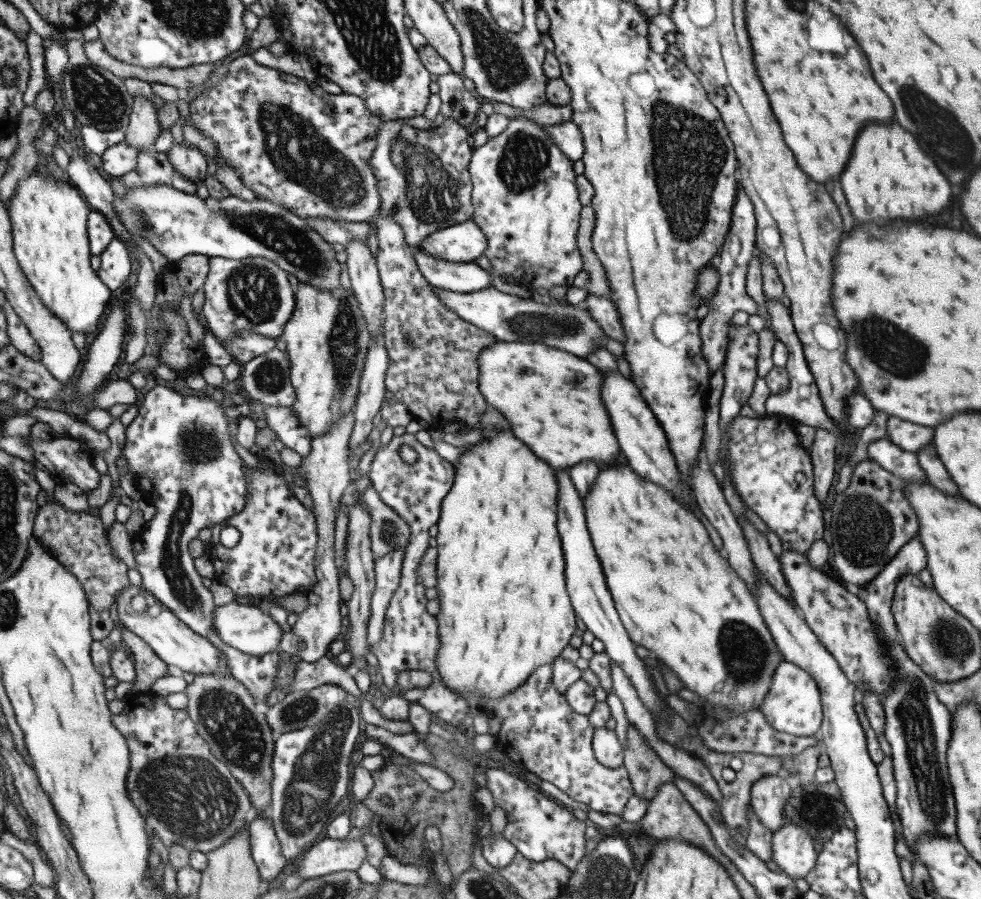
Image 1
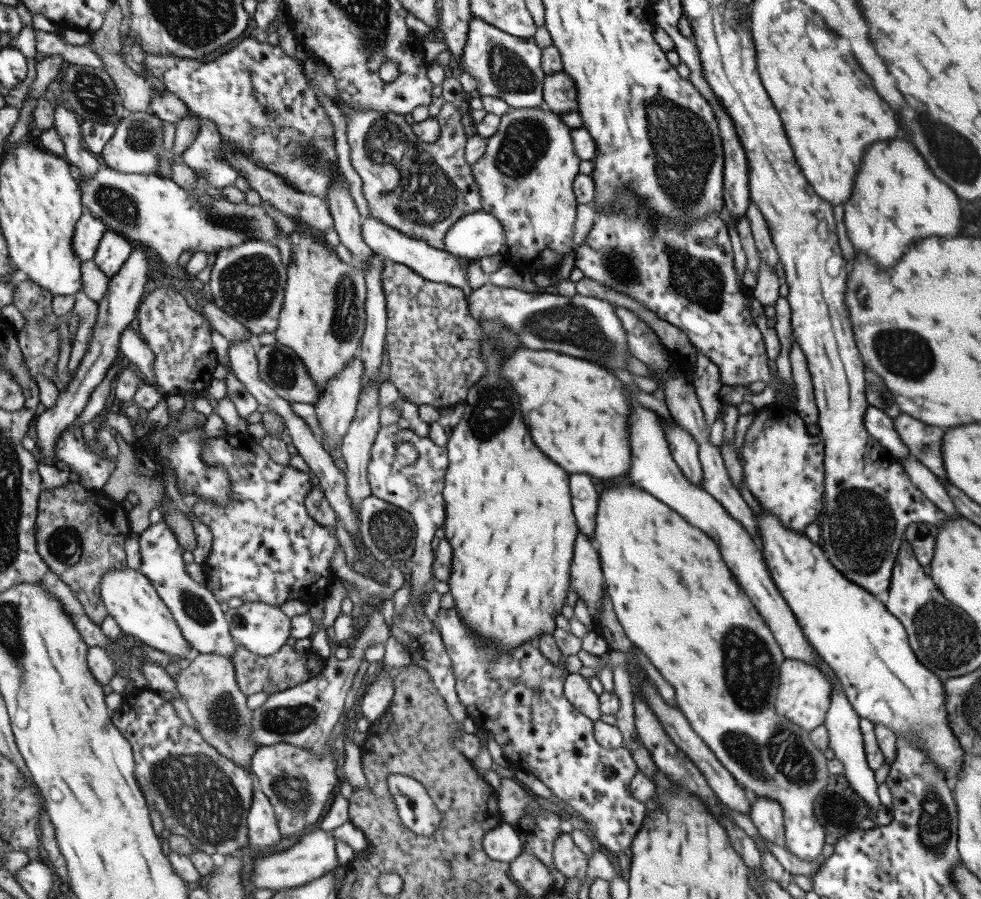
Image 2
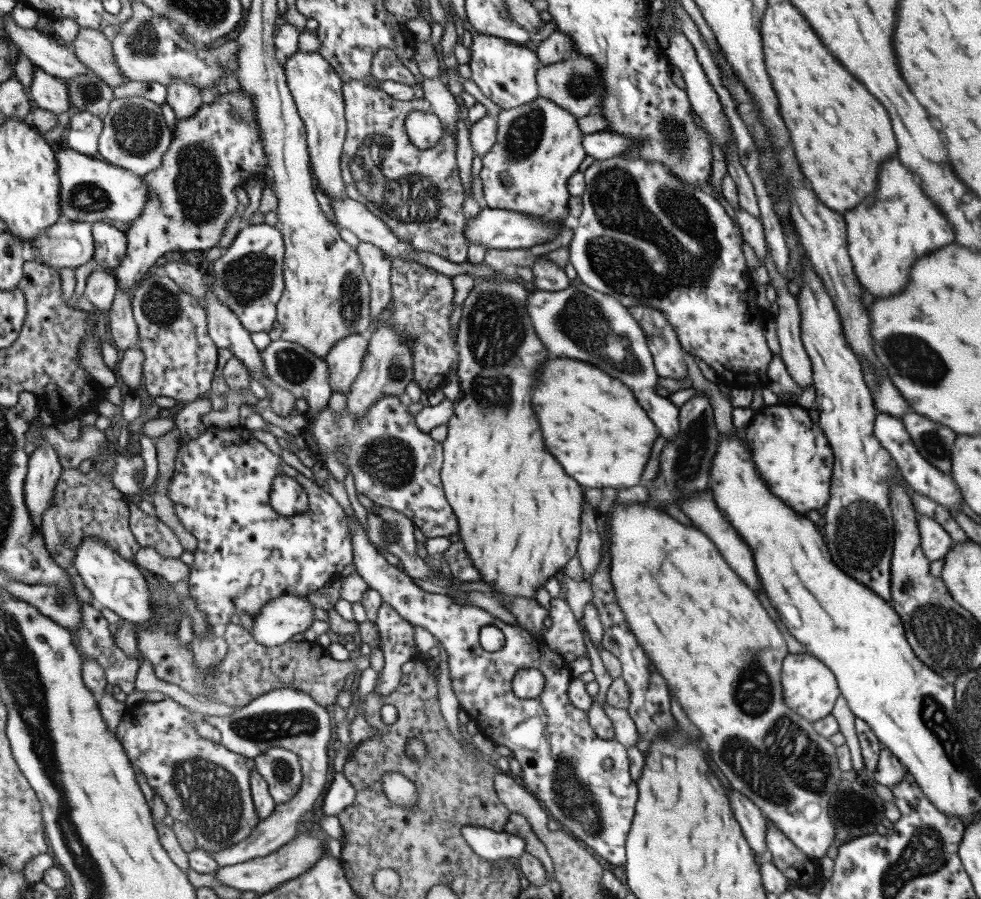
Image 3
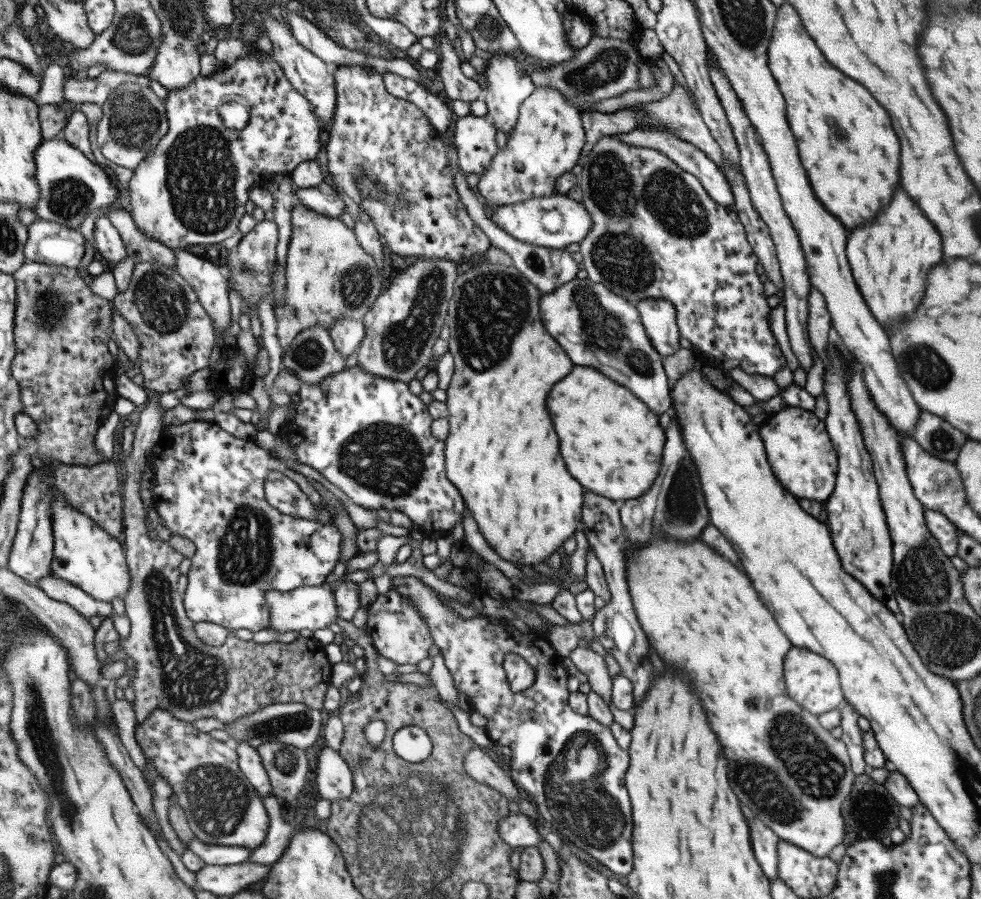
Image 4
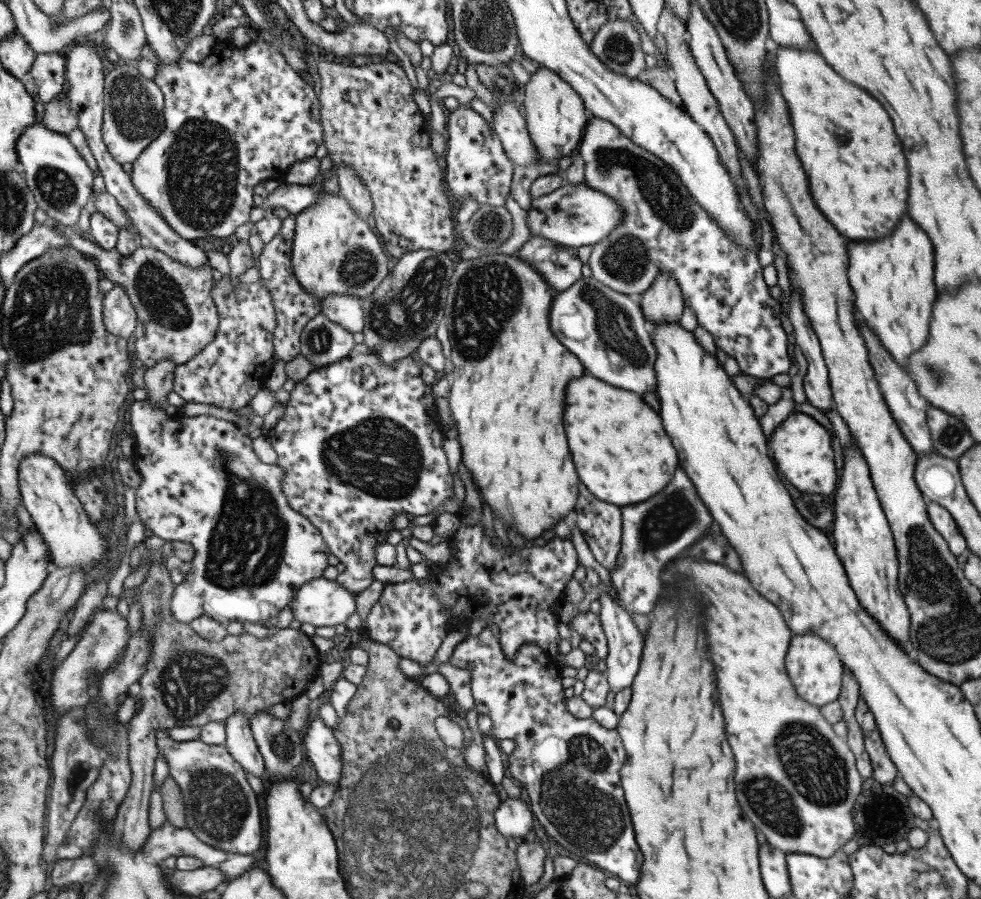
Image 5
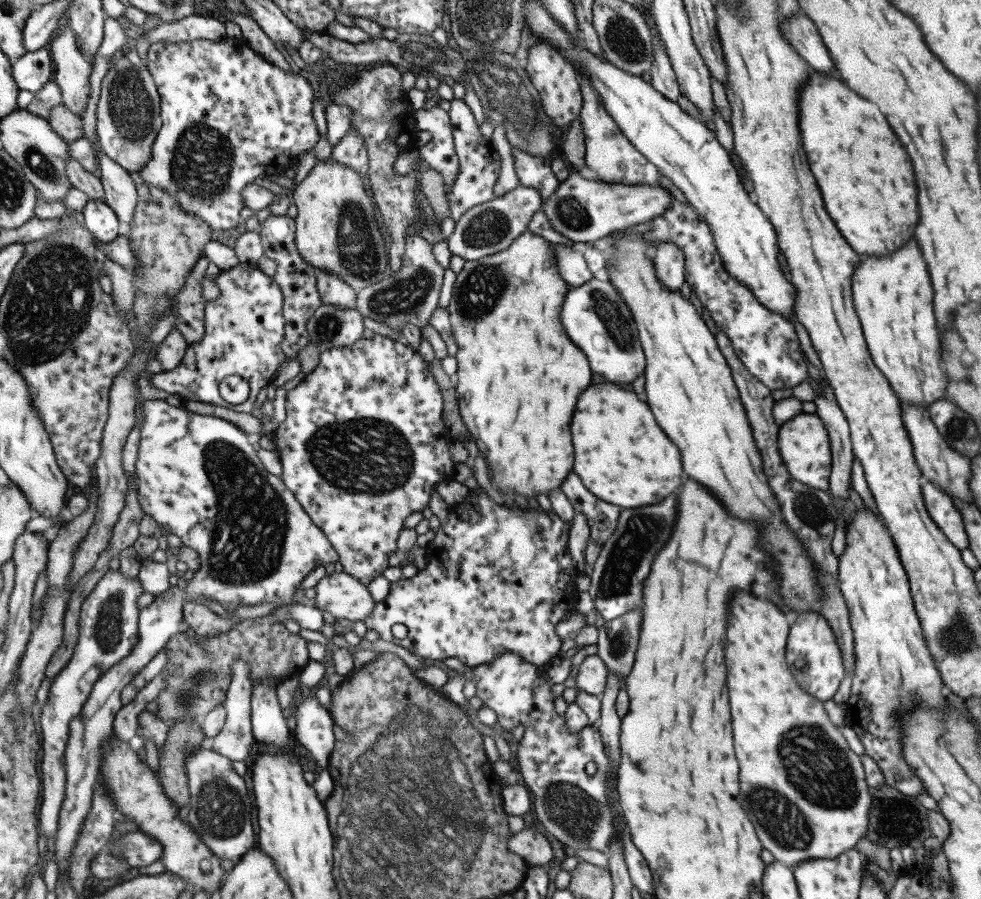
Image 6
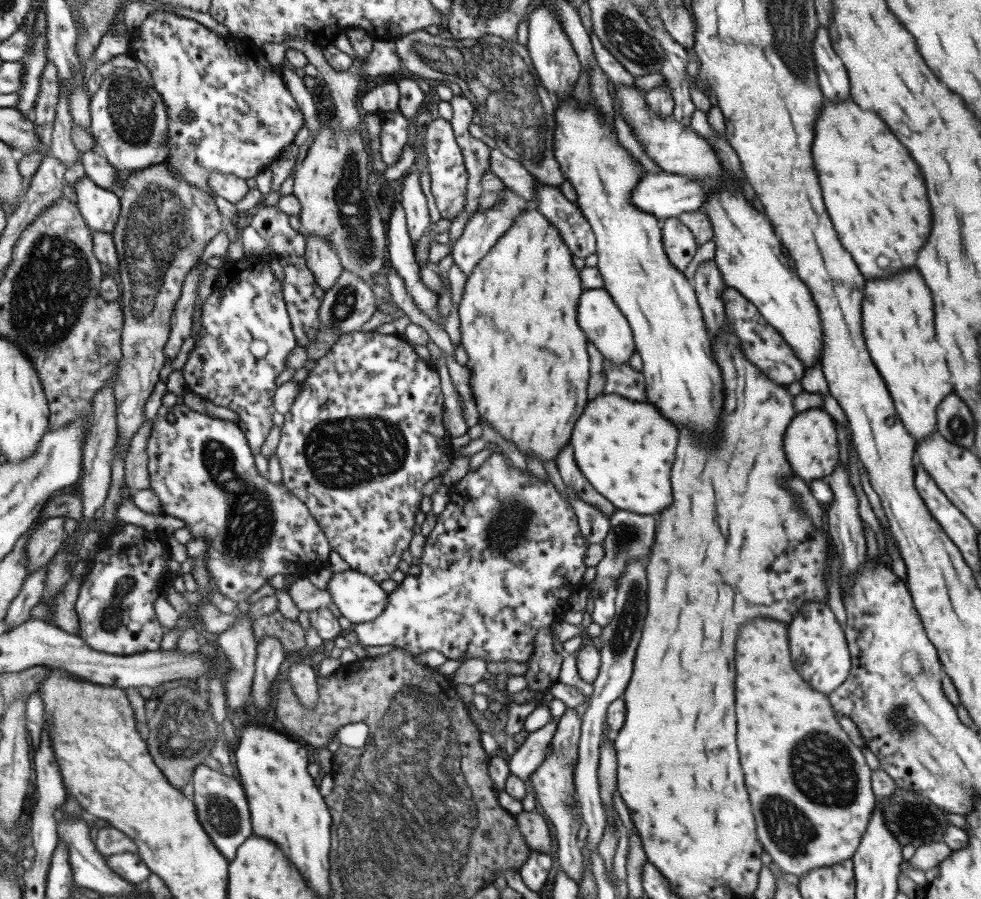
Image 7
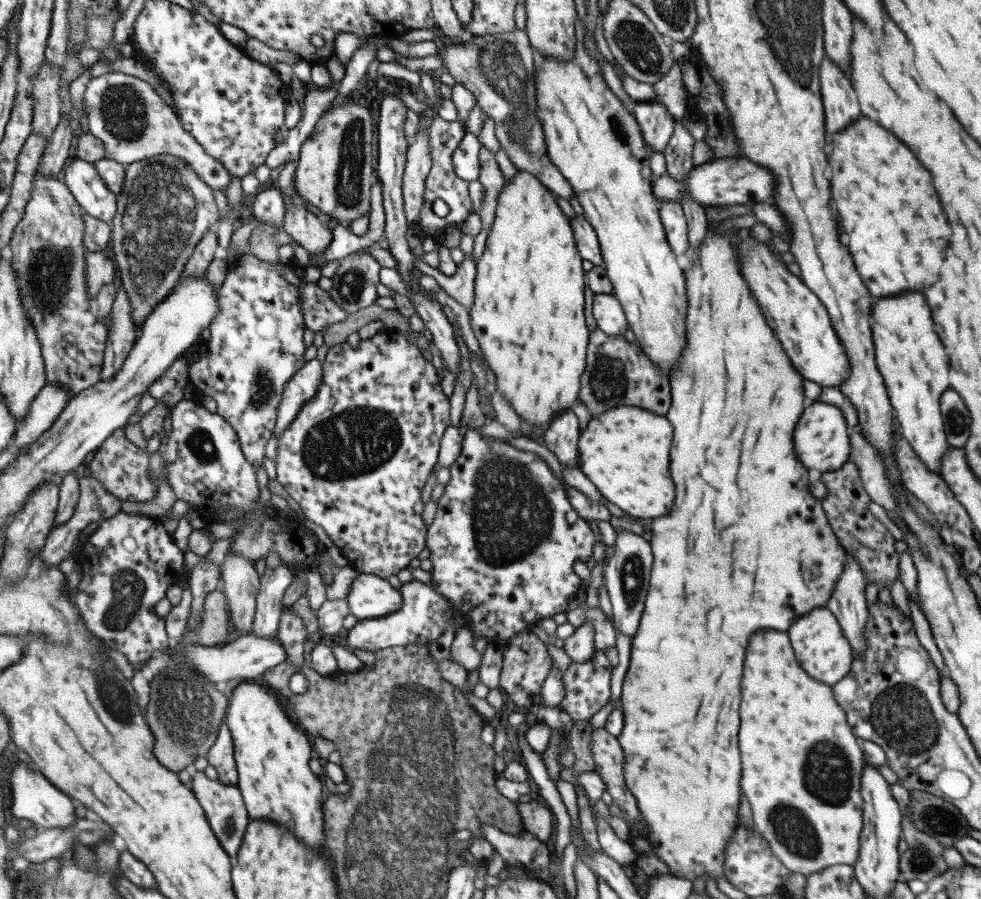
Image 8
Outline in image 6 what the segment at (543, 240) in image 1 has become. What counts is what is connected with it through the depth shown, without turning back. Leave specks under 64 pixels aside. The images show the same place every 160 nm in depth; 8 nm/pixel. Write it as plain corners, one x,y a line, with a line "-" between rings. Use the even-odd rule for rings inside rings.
539,39
527,51
524,69
533,88
539,93
543,114
548,116
555,129
565,130
576,119
582,105
579,78
568,60
551,43

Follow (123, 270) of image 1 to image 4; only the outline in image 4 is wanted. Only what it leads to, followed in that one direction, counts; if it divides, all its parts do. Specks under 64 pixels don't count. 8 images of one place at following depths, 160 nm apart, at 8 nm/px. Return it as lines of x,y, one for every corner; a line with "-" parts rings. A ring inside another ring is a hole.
106,214
96,218
93,234
97,252
106,265
119,264
128,255
122,234

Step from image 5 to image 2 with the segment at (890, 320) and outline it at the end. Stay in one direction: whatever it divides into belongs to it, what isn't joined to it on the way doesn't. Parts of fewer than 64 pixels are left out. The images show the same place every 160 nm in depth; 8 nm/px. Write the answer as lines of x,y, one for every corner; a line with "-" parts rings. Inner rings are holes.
891,140
891,150
883,142
875,142
865,148
859,170
853,180
853,188
848,199
842,204
843,222
847,238
855,252
865,252
881,268
893,266
903,250
925,236
955,236
959,232
959,200
957,195
943,182
939,182
915,148
903,140

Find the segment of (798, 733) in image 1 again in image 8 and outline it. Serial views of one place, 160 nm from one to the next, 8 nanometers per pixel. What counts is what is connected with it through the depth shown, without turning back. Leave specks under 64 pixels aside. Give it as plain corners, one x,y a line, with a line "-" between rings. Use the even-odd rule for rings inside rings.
817,607
802,614
787,629
791,648
799,666
807,672
807,676
819,680
823,684
834,685
851,670
853,654
850,644
842,633
836,618
826,607

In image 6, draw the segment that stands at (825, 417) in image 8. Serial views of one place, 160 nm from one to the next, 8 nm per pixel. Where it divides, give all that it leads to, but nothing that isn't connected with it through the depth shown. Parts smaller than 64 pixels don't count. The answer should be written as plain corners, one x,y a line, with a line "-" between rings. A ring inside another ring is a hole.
797,414
785,422
779,427
776,442
779,457
791,478
814,489
828,490
831,469
828,435
823,423
815,414

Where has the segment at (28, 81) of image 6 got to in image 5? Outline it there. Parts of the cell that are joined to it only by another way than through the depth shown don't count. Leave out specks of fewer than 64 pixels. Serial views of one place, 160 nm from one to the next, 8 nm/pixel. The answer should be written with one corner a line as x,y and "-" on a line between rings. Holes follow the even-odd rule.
59,53
38,54
34,62
34,68
28,78
35,82
39,96
45,104
50,103
60,96
67,93
67,71
65,72
67,57

